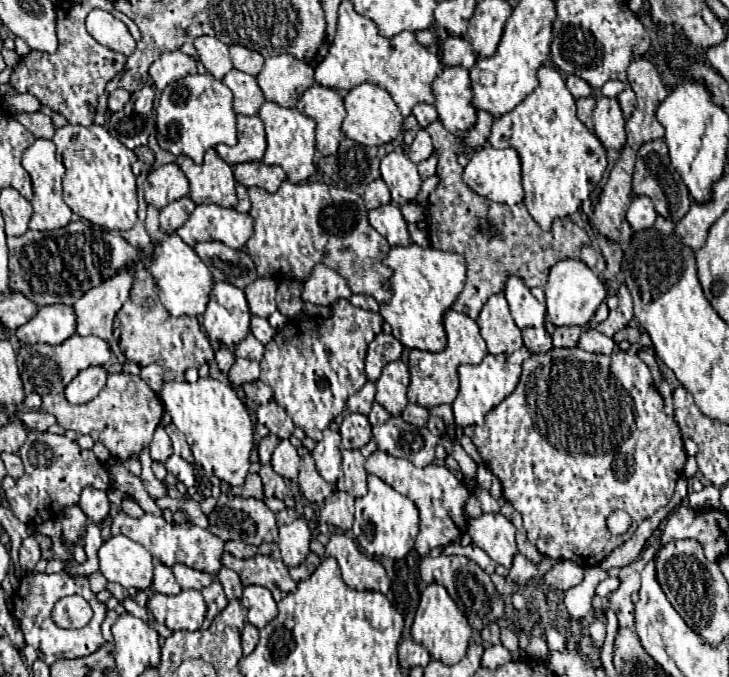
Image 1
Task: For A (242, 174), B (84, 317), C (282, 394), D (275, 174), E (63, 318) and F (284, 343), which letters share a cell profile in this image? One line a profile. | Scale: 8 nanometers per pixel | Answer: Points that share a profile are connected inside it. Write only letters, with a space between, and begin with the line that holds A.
A D
B
C F
E

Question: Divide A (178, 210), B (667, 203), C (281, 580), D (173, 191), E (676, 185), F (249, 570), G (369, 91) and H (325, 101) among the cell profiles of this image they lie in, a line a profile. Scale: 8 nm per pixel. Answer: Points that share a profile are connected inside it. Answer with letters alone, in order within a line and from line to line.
A
B E
C F
D
G
H

